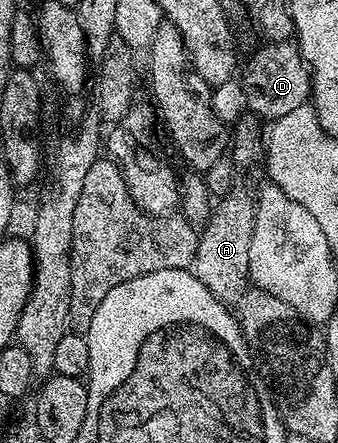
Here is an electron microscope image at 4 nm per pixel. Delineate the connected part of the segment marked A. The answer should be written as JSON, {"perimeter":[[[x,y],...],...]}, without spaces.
{"perimeter":[[[240,185],[233,187],[230,193],[221,196],[215,204],[211,218],[208,219],[199,234],[198,253],[194,253],[194,261],[190,268],[192,275],[198,277],[198,281],[202,281],[202,285],[205,285],[216,299],[229,307],[241,304],[250,289],[248,277],[250,273],[250,241],[254,237],[256,200],[253,192],[243,191],[242,187]]]}

